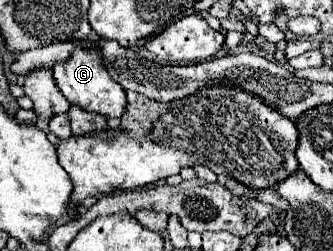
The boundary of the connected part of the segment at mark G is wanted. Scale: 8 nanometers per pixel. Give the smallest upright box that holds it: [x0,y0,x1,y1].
[54,37,126,117]

